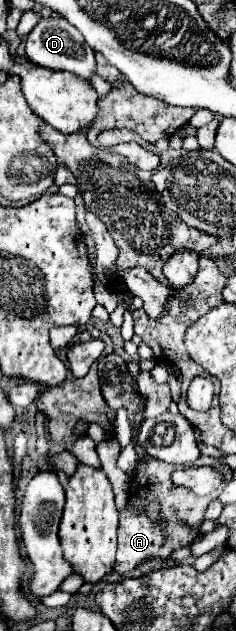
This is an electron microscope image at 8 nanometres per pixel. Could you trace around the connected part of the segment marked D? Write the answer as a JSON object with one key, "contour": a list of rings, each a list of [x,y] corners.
{"contour":[[[50,17],[50,19],[38,21],[38,25],[26,37],[26,57],[40,67],[54,69],[54,71],[72,71],[78,77],[84,77],[88,81],[96,73],[94,51],[80,37],[80,33],[74,29],[74,25],[68,25],[68,21],[64,21],[64,17],[58,17],[58,19]]]}

